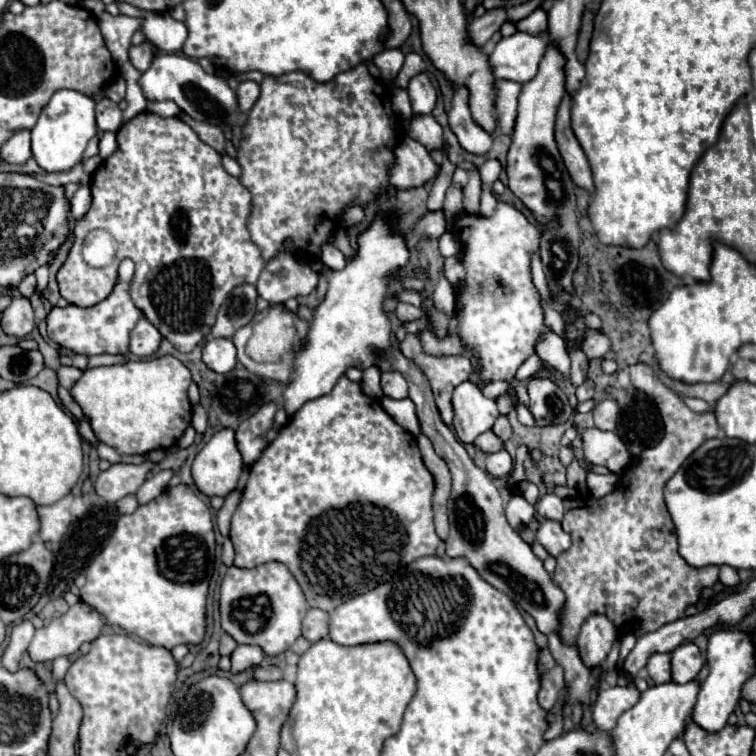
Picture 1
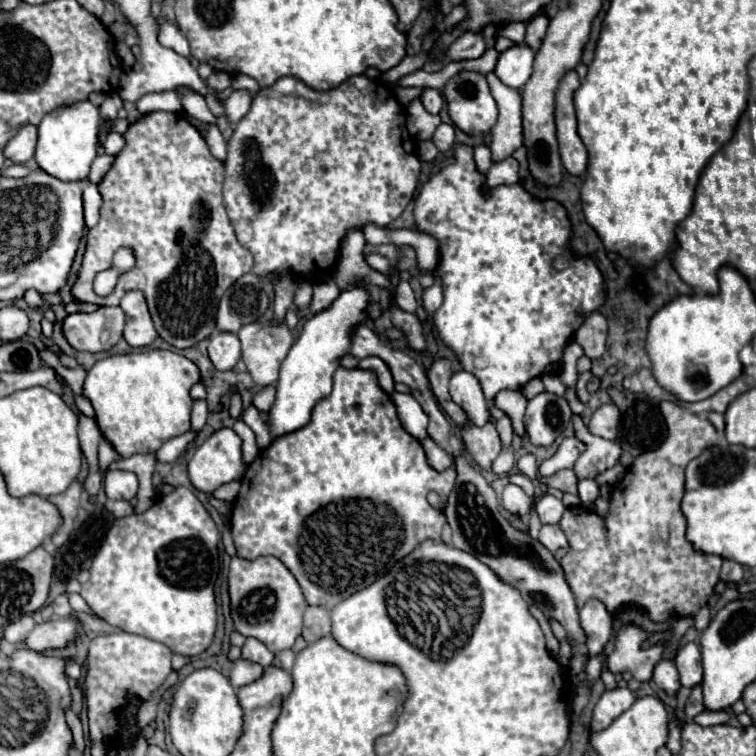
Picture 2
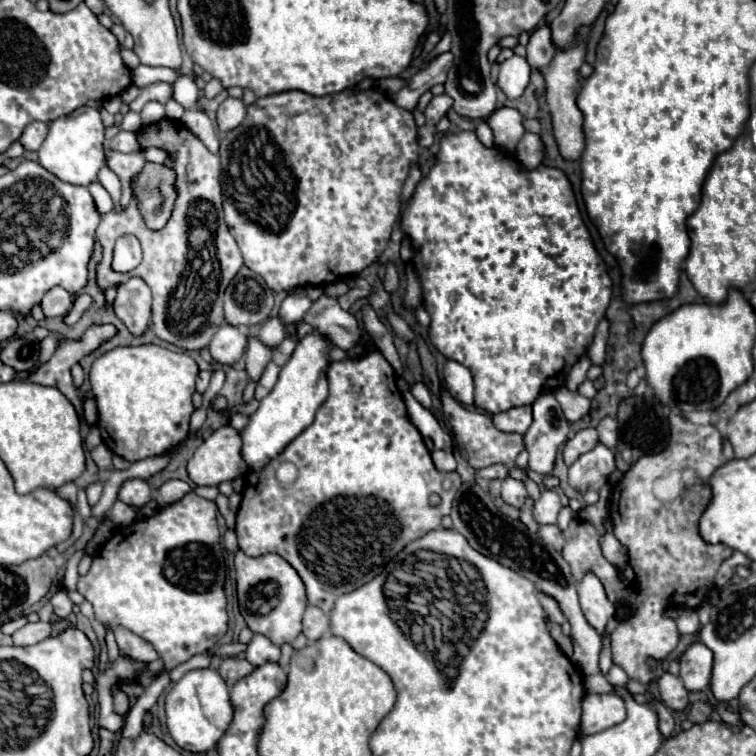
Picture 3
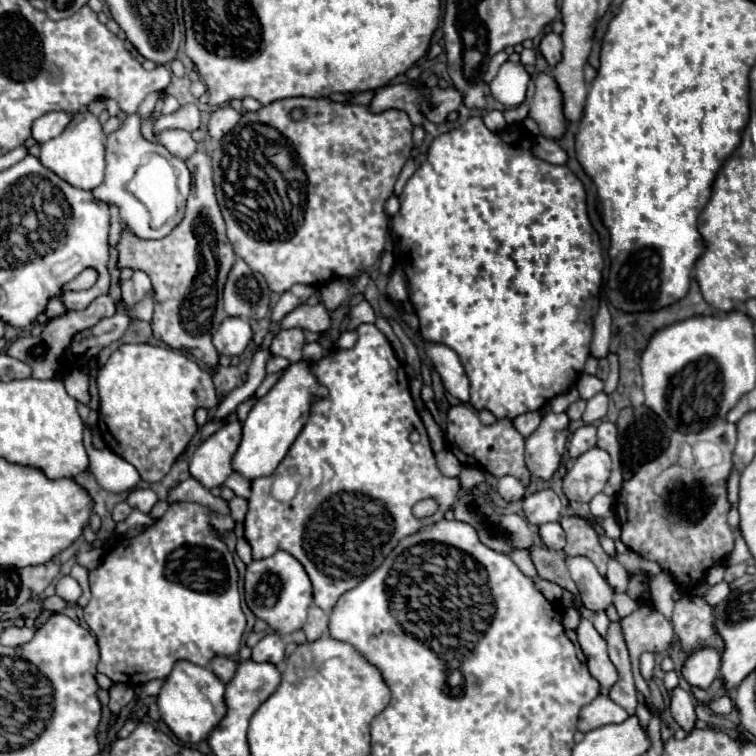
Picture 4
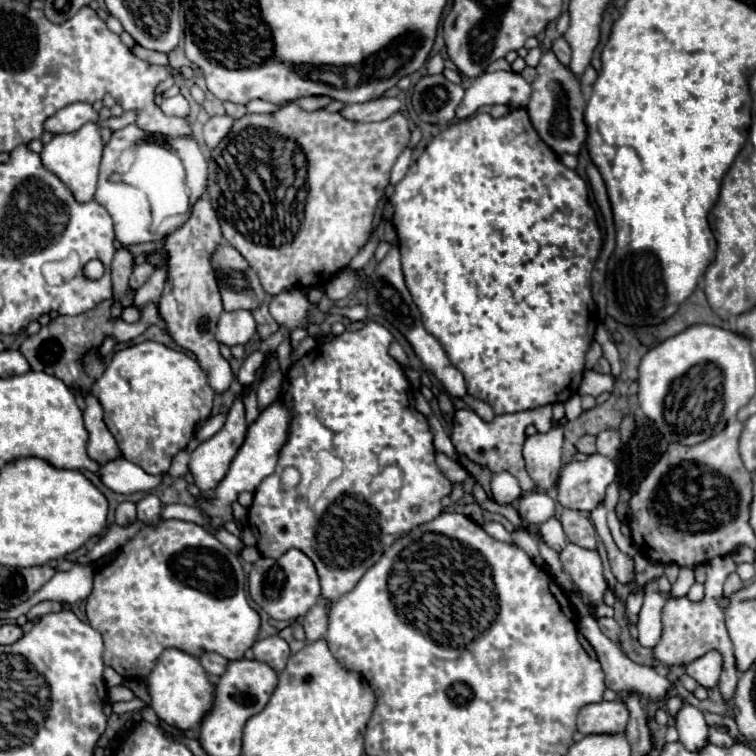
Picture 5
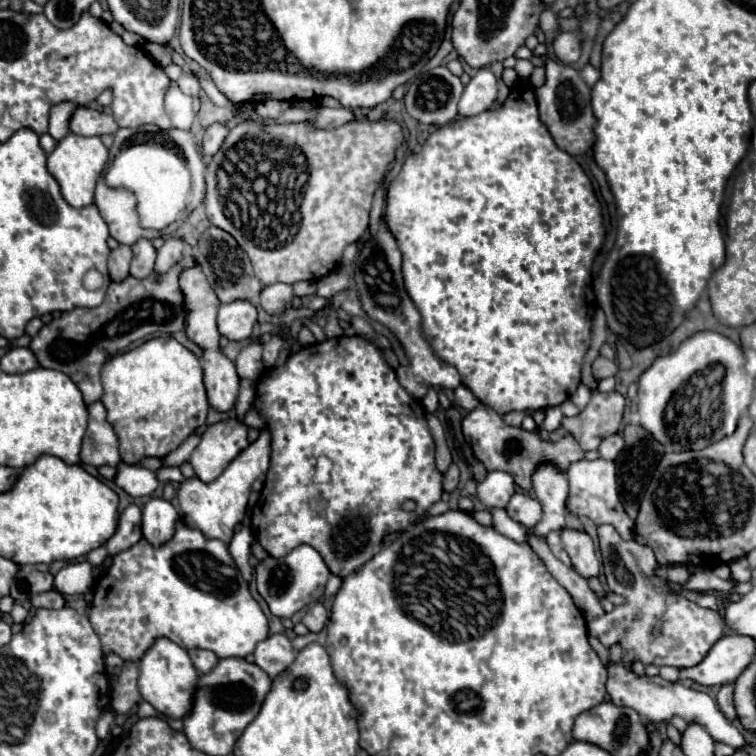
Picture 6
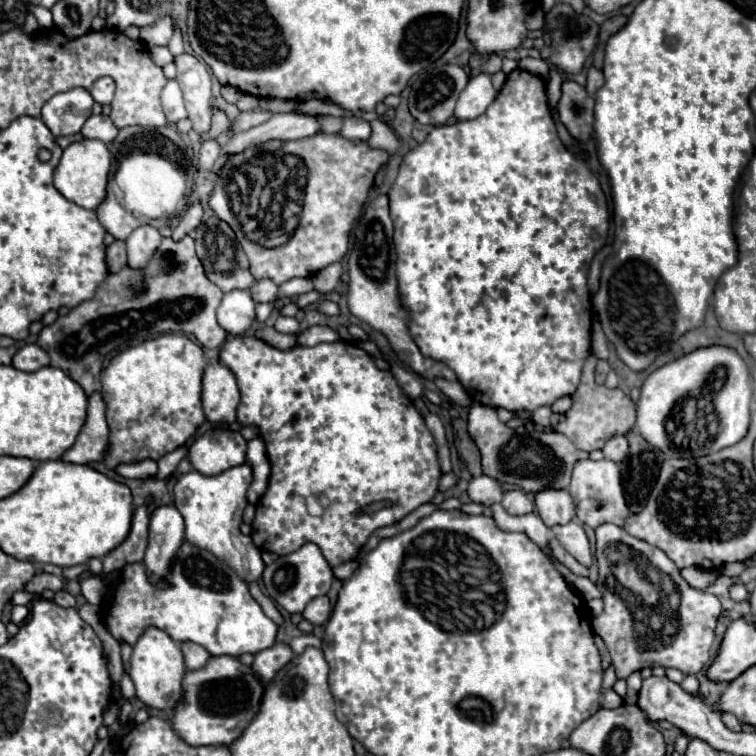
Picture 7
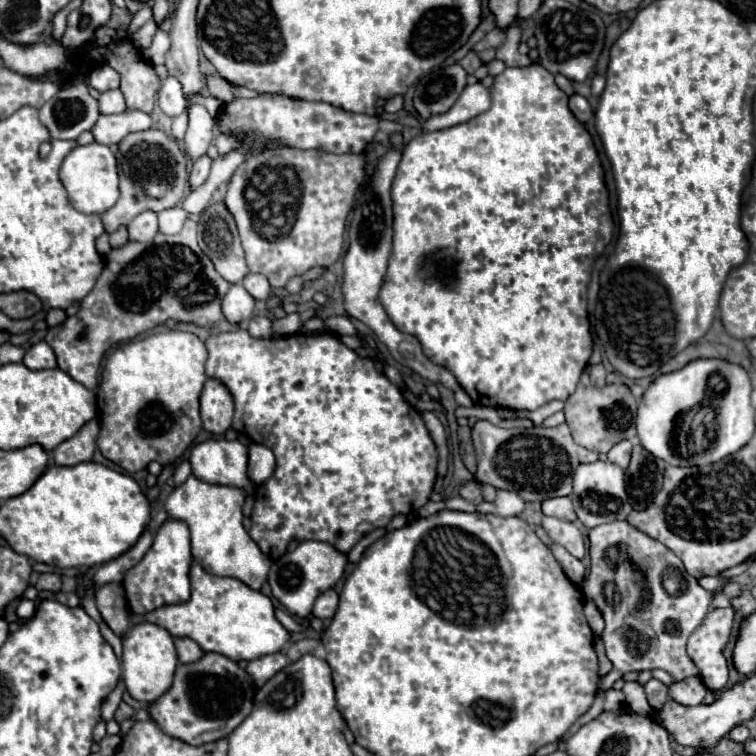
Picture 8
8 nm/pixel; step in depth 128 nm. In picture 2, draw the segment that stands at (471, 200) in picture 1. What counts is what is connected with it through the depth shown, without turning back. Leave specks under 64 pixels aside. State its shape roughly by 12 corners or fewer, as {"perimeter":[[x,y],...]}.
{"perimeter":[[476,146],[474,158],[478,170],[486,174],[492,164],[490,148]]}

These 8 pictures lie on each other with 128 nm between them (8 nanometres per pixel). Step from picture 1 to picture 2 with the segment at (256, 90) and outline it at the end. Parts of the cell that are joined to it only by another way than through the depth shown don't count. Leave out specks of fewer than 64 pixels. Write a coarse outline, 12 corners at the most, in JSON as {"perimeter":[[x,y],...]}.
{"perimeter":[[234,90],[224,100],[226,118],[238,124],[250,110],[250,94]]}

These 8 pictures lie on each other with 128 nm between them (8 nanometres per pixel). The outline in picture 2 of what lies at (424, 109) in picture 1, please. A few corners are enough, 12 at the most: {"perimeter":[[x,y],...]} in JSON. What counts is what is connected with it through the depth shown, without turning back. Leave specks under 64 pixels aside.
{"perimeter":[[424,88],[424,108],[430,114],[442,110],[444,100],[438,90]]}

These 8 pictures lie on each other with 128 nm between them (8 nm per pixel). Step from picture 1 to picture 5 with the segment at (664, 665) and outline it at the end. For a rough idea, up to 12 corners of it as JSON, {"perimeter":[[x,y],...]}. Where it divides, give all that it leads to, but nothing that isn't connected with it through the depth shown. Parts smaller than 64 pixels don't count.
{"perimeter":[[688,702],[676,716],[680,742],[690,752],[708,744],[704,714]]}

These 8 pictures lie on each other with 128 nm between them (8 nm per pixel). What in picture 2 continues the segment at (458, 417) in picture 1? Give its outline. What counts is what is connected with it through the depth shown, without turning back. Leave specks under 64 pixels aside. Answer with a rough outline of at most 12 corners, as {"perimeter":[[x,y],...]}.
{"perimeter":[[470,372],[452,374],[450,396],[470,424],[490,420],[488,402]]}

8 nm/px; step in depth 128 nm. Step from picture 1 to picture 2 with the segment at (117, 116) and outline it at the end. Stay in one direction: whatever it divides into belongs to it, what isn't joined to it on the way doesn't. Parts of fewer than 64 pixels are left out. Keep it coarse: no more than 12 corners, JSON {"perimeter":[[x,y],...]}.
{"perimeter":[[118,92],[106,96],[100,106],[102,118],[116,118],[122,108]]}

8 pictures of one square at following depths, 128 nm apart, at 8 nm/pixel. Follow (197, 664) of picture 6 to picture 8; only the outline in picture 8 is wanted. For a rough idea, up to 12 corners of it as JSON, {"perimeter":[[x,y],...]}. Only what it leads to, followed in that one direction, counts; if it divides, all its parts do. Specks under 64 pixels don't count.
{"perimeter":[[174,638],[180,664],[204,656],[192,638]]}

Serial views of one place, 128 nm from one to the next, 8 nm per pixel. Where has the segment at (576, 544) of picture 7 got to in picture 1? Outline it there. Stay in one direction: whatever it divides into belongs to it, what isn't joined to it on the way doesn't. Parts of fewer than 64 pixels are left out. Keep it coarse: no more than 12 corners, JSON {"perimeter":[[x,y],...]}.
{"perimeter":[[588,616],[576,642],[588,668],[606,660],[616,628],[606,616]]}

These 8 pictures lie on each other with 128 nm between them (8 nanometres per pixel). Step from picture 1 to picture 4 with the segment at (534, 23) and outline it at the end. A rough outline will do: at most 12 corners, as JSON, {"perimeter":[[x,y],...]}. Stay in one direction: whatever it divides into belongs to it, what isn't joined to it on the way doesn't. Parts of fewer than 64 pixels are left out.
{"perimeter":[[550,32],[542,38],[538,50],[548,66],[562,60],[562,38]]}

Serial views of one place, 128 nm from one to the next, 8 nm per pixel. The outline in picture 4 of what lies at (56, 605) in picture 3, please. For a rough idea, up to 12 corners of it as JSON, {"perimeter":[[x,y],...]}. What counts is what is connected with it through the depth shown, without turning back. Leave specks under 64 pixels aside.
{"perimeter":[[50,596],[40,602],[42,610],[64,612],[66,602],[60,596]]}

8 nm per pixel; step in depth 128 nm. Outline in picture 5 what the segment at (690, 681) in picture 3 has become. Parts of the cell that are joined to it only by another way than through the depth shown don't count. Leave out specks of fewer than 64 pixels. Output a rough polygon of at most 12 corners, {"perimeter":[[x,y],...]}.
{"perimeter":[[718,650],[686,666],[698,684],[714,688],[722,672]]}

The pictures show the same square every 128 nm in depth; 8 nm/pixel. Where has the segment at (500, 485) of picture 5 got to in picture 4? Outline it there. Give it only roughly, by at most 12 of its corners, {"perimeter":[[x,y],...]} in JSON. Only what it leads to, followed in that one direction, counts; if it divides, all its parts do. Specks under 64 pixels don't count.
{"perimeter":[[514,476],[498,480],[498,494],[506,502],[522,500],[526,488]]}

